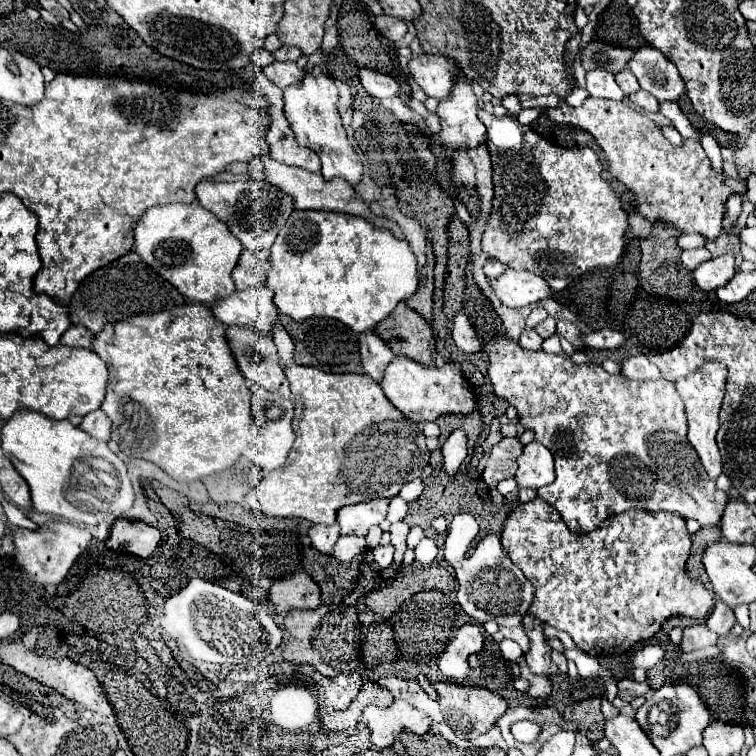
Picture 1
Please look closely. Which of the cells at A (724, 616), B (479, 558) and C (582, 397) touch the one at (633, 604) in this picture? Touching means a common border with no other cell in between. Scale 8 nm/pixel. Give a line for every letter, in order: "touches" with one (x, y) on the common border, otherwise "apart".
A: touches (710, 609)
B: touches (520, 570)
C: touches (604, 521)

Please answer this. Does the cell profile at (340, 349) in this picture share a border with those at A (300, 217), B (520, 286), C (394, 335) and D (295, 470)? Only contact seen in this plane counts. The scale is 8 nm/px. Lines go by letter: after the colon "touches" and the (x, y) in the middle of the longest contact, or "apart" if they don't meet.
A: touches (293, 318)
B: apart
C: apart
D: touches (316, 368)

